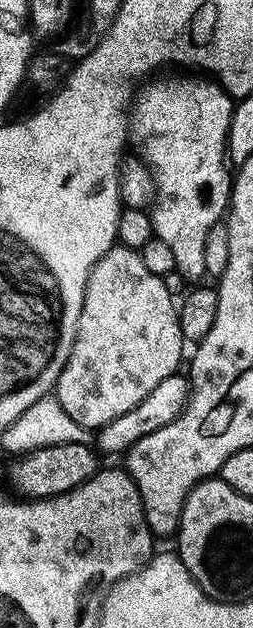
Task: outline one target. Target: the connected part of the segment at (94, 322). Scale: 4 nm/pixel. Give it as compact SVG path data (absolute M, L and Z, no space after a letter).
M114 245L93 266L85 283L73 348L67 365L57 378L55 394L59 405L63 405L69 416L86 429L100 429L115 421L115 417L123 417L127 409L135 409L135 405L139 405L139 401L143 401L163 377L178 374L183 348L178 310L175 296L167 289L164 278L149 272L134 248Z

